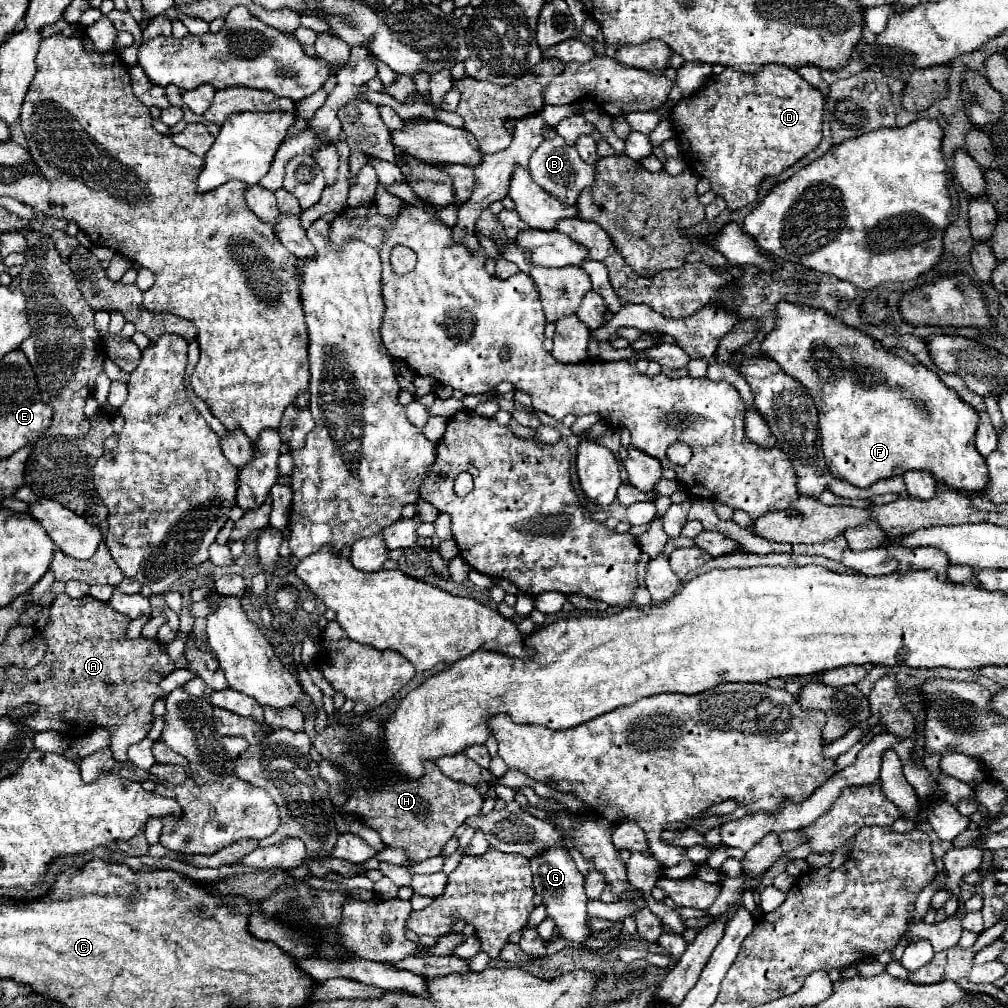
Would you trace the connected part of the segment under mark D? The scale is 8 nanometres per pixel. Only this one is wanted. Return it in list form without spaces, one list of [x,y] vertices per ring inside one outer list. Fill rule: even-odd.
[[[768,65],[762,67],[758,75],[744,75],[736,73],[732,67],[726,67],[720,75],[714,75],[702,91],[680,99],[680,103],[672,109],[670,121],[674,123],[674,131],[682,147],[682,157],[688,167],[700,177],[710,179],[712,191],[726,199],[728,209],[742,209],[756,199],[758,187],[764,177],[782,173],[786,167],[796,163],[820,143],[822,113],[822,93],[816,87],[808,85],[790,67]]]

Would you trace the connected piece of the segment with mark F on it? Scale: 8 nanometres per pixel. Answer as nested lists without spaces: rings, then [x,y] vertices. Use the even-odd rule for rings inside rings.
[[[780,301],[776,305],[776,327],[760,345],[762,355],[774,359],[790,377],[798,379],[814,399],[820,415],[822,451],[830,473],[856,487],[868,487],[910,469],[924,469],[934,473],[936,481],[944,481],[952,489],[966,493],[982,491],[988,483],[988,469],[984,457],[974,447],[980,421],[978,413],[906,349],[888,351],[876,347],[876,341],[864,335],[864,331],[844,327],[844,323],[830,317],[832,315],[824,315],[824,311],[808,305]]]

